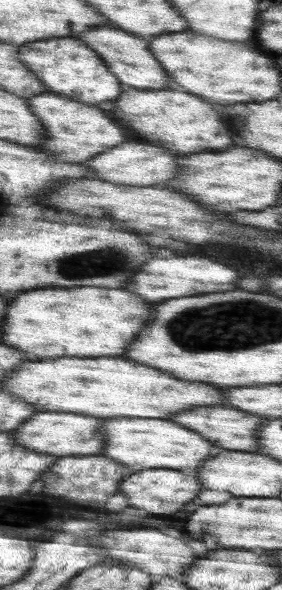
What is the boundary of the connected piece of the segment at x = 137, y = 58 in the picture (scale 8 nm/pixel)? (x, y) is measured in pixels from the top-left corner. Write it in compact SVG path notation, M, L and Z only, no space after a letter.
M101 27L95 31L87 31L85 35L81 35L81 39L83 41L87 39L87 43L91 47L101 51L101 55L105 55L107 63L121 77L121 81L133 85L132 88L169 89L171 87L171 75L163 67L163 63L153 55L149 39L143 39L143 37L133 35L129 31L123 31L123 29L113 29L113 27Z

